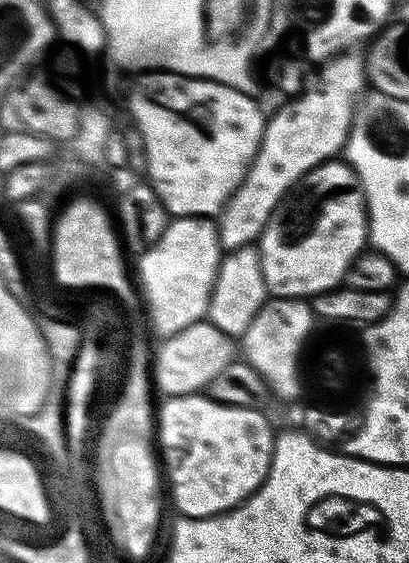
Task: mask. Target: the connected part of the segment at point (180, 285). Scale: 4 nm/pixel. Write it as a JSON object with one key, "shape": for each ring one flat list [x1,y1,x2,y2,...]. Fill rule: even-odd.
{"shape":[[178,217,167,222,162,234,155,243,137,256,138,279,142,282,141,294,145,306,152,311,153,324,160,337,169,337,188,329,188,325,203,322,210,309,210,294,214,288,214,279,218,276,220,248,217,243,216,227,206,217]]}

